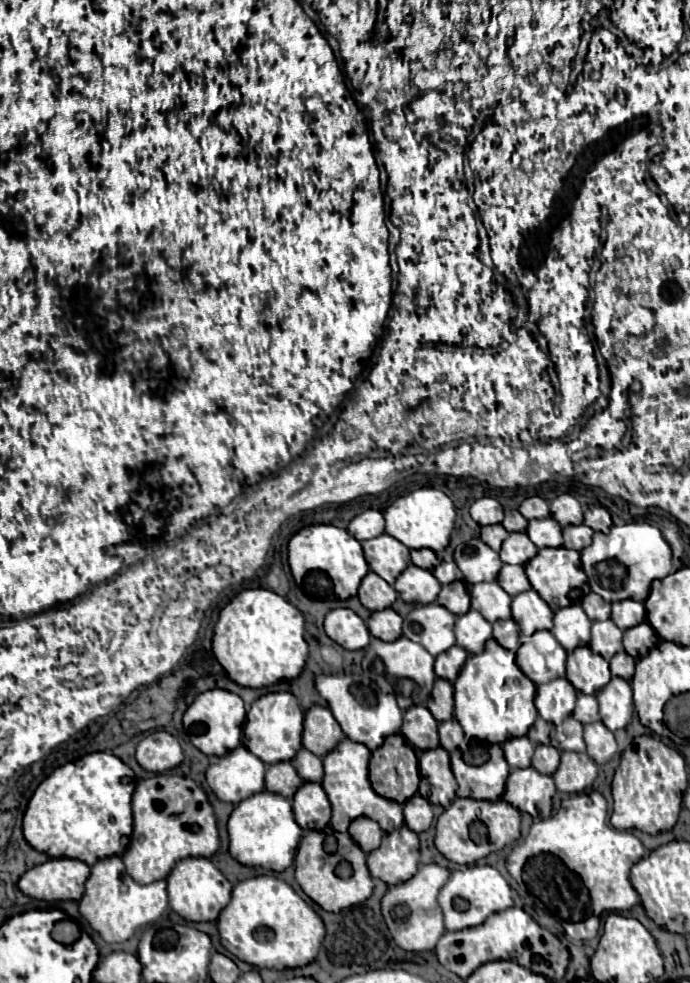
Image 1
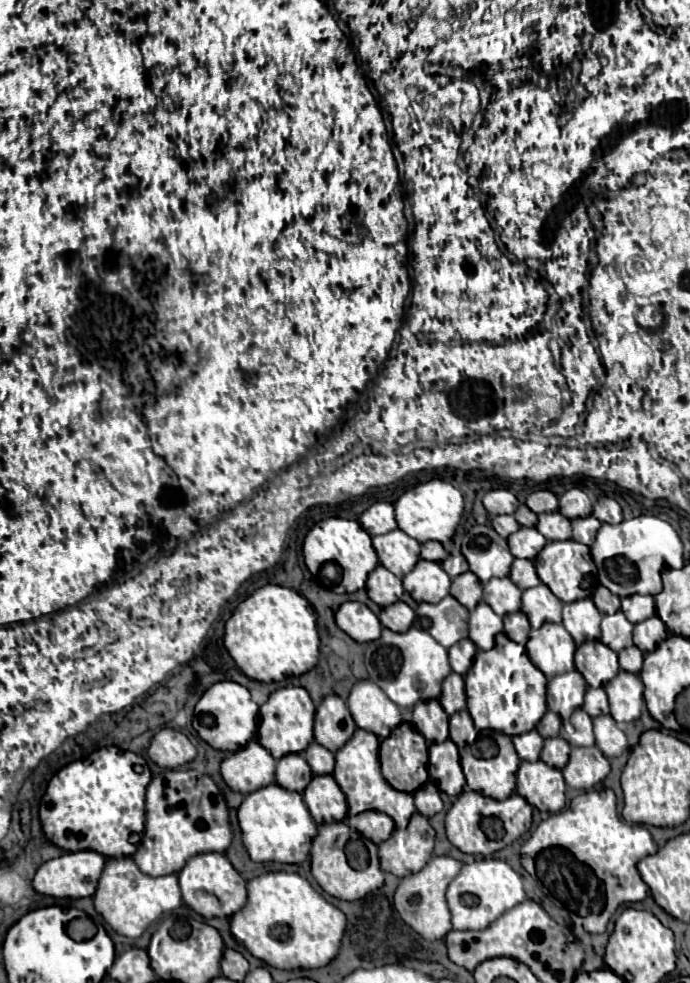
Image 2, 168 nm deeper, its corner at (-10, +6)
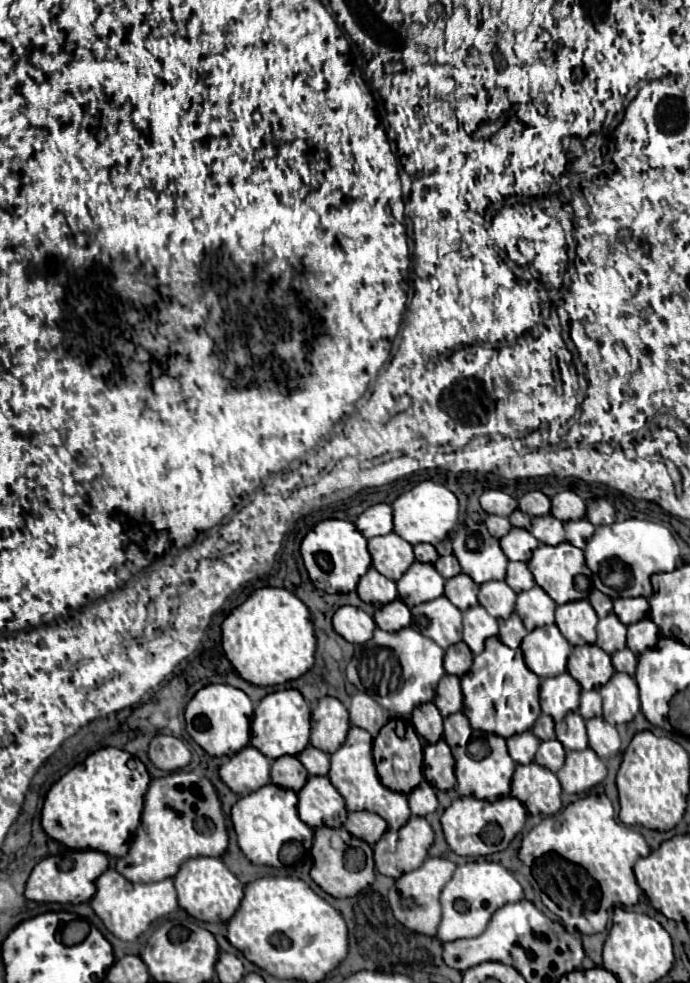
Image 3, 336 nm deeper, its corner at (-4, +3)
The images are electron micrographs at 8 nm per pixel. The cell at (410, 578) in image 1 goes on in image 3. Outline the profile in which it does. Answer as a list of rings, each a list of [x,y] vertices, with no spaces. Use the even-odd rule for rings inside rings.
[[[415,561],[407,573],[397,581],[397,593],[399,599],[405,601],[405,605],[415,607],[419,603],[431,601],[433,597],[443,595],[445,579],[437,573],[437,569],[431,563],[419,563]]]

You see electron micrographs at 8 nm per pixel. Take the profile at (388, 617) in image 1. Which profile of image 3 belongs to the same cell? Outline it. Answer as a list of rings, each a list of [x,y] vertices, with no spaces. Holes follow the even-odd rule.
[[[395,599],[383,607],[379,607],[373,615],[375,623],[379,629],[385,629],[385,631],[397,631],[397,629],[403,629],[403,627],[409,627],[411,623],[411,611],[409,607]]]

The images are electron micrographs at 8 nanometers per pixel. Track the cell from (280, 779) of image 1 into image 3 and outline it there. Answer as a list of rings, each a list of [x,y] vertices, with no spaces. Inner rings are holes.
[[[283,755],[271,763],[271,781],[285,789],[293,789],[295,793],[307,781],[307,769],[293,755]]]

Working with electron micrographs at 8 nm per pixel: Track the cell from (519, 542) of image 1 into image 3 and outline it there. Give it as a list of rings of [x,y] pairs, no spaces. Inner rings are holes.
[[[513,527],[505,537],[501,537],[501,549],[509,561],[529,561],[539,541],[525,529]]]

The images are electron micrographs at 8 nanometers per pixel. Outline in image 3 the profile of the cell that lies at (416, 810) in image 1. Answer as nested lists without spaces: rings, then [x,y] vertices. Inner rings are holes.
[[[421,781],[407,797],[409,797],[409,809],[413,815],[425,817],[437,809],[437,795],[429,781]]]

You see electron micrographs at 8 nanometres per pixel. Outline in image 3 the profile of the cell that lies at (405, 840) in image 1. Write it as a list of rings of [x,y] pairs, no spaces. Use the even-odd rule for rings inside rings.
[[[411,817],[399,831],[387,831],[375,843],[375,867],[381,875],[399,879],[427,859],[433,841],[435,833],[425,817]]]

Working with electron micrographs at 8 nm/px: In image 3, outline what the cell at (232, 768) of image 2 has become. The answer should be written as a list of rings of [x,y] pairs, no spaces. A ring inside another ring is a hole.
[[[247,745],[219,767],[219,775],[233,793],[249,795],[271,781],[269,767],[271,761],[259,749]]]

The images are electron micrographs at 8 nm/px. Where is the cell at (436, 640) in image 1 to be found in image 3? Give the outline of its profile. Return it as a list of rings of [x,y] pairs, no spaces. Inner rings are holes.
[[[445,597],[415,605],[411,627],[433,639],[441,649],[461,641],[461,611]]]

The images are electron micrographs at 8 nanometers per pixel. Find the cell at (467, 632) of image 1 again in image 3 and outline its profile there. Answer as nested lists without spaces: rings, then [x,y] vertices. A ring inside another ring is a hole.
[[[475,605],[463,613],[463,641],[477,655],[483,649],[487,637],[497,635],[497,619],[491,617],[481,605]]]

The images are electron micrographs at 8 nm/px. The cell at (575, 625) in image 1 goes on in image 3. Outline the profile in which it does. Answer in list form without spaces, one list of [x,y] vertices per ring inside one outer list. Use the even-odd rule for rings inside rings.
[[[587,599],[571,601],[569,605],[559,605],[555,611],[555,625],[561,629],[561,635],[571,645],[595,643],[595,625],[597,613]]]

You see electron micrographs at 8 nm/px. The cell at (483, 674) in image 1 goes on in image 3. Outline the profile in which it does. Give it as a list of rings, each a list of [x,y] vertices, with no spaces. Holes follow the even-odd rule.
[[[498,637],[485,641],[485,651],[473,657],[469,673],[461,679],[463,689],[463,713],[469,717],[471,727],[477,731],[497,733],[511,737],[529,731],[535,719],[541,715],[539,690],[541,679],[525,667],[521,649],[509,649]]]

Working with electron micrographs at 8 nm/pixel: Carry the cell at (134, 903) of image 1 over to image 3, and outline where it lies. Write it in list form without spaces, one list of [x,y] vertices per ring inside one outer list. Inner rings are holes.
[[[111,867],[97,879],[97,893],[91,899],[91,907],[115,937],[123,941],[135,941],[155,919],[177,909],[177,893],[173,879],[163,879],[157,883],[131,883]]]

